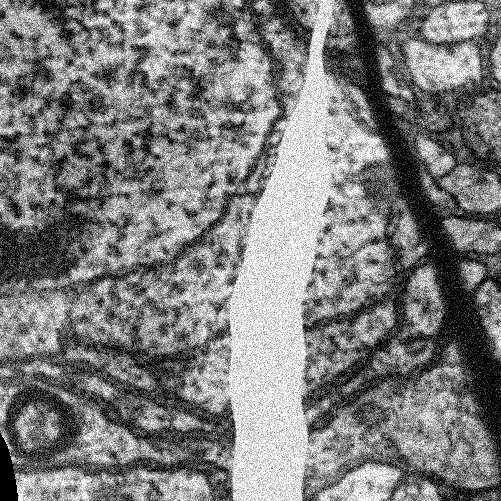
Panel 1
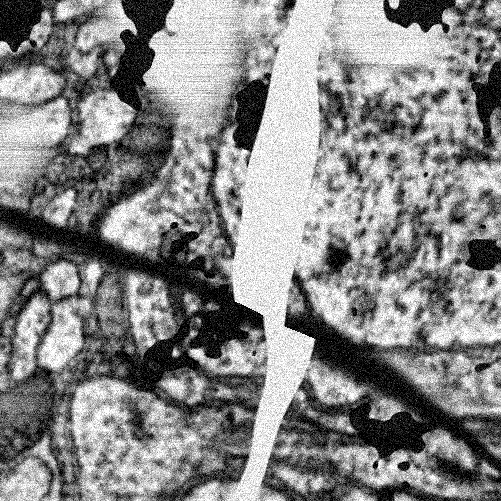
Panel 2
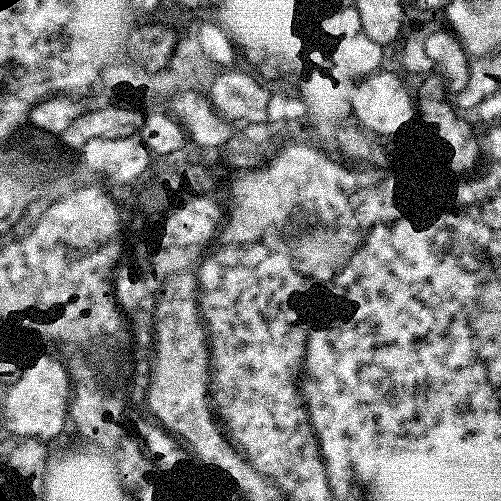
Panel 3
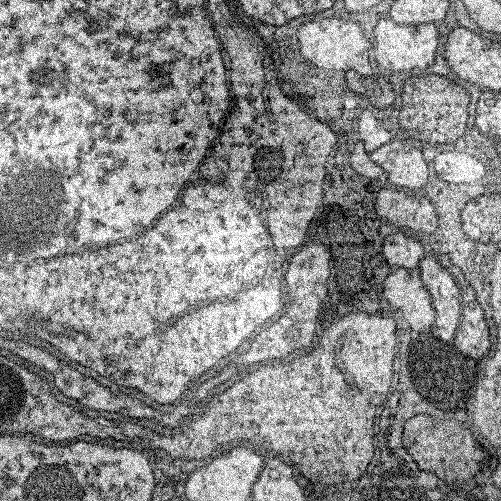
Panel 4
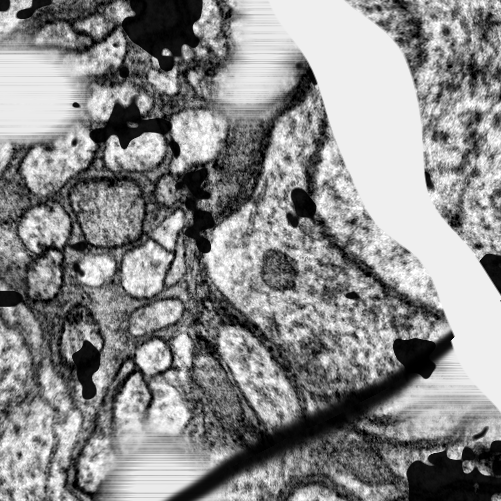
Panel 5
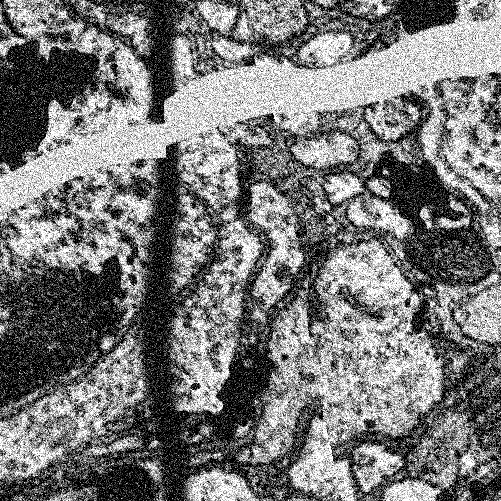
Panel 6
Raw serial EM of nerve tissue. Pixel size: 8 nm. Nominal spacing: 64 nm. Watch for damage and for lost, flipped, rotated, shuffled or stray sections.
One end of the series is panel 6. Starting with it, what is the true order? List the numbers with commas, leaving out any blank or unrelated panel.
6, 4, 1, 3, 2, 5

